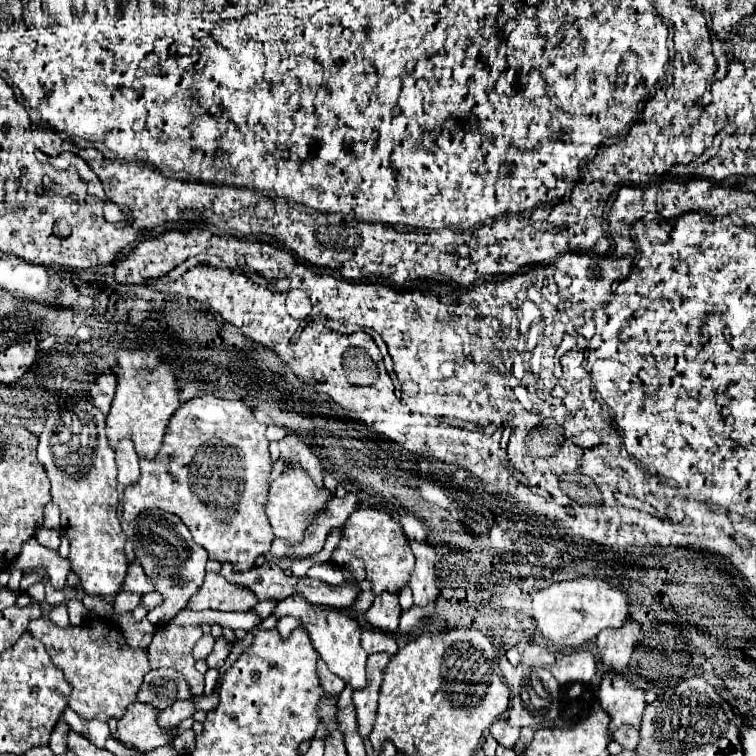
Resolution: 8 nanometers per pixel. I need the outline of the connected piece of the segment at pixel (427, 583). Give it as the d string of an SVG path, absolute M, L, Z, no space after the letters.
M411 543L413 555L417 559L411 575L411 591L415 605L425 607L437 601L437 583L435 583L435 551L427 543Z

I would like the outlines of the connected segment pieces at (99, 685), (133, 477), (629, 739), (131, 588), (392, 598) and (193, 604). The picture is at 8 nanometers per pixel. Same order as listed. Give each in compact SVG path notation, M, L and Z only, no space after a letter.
M95 615L87 617L83 625L69 629L55 627L47 617L39 617L29 623L31 635L45 645L55 667L63 669L65 679L73 685L69 707L83 719L119 719L123 711L135 703L135 693L143 683L143 677L149 673L145 651L133 651L125 639L115 639L113 629L115 625L111 619L101 619Z
M123 439L115 447L115 453L117 453L115 459L117 459L117 469L119 469L117 491L119 491L119 495L123 495L127 485L135 485L135 481L139 479L139 457L133 449L131 439Z
M621 727L615 735L613 735L613 739L623 747L623 749L627 749L627 751L635 751L635 747L637 747L637 743L639 743L639 733L637 733L637 729L633 729L633 727Z
M137 559L129 565L127 577L125 577L125 581L123 581L123 589L119 589L119 591L139 593L139 595L153 591L153 585L151 585L151 581L147 579L147 575L143 573L143 567L139 565L139 561L137 561Z
M381 593L381 597L375 597L369 611L365 611L365 619L371 627L395 633L399 623L399 601L397 595Z
M207 573L199 591L189 599L189 611L249 611L257 603L257 597L241 587L227 583L219 573Z

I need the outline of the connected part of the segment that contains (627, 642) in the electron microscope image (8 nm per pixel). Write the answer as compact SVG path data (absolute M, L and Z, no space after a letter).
M625 623L617 631L611 631L611 629L601 631L595 641L601 665L611 673L621 673L631 659L637 637L639 637L637 623Z

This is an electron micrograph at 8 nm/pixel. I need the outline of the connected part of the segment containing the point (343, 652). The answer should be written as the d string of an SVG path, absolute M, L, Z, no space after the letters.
M293 595L293 597L279 601L271 615L273 617L291 615L291 617L299 619L301 625L307 629L315 651L327 663L331 673L335 673L339 679L343 679L345 685L351 685L353 691L359 691L359 689L363 689L363 685L367 685L367 679L365 679L367 653L361 647L361 631L359 631L359 625L347 613L337 613L333 609L321 609L319 611L317 607L309 605L301 595Z

